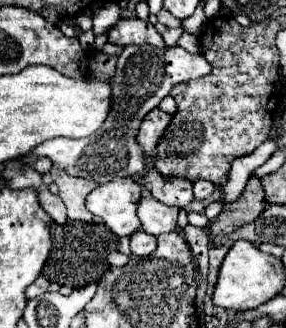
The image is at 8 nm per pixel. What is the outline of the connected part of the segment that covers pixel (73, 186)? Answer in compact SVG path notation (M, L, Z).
M52 167L50 171L52 181L56 181L58 189L60 189L60 199L66 205L68 211L68 219L74 221L86 221L86 223L98 223L98 217L94 217L86 205L84 199L86 195L96 187L94 181L90 179L80 179L80 177L70 177L66 173L62 173L60 167Z

